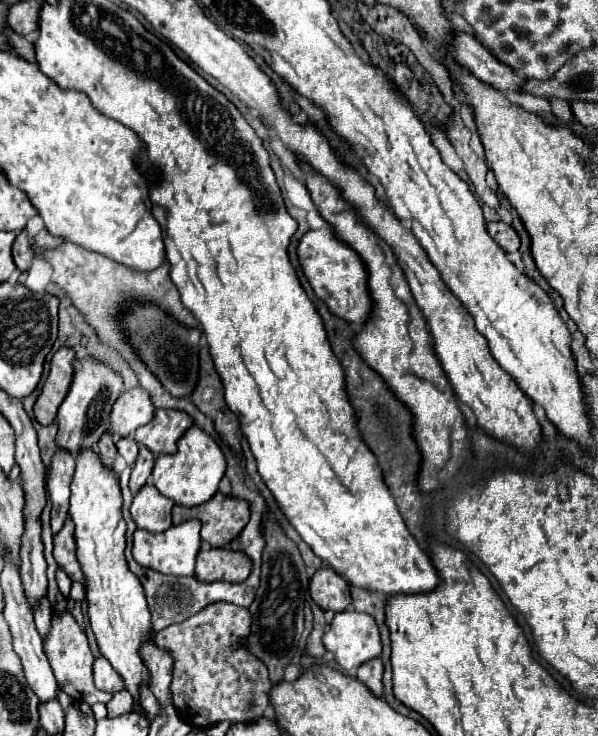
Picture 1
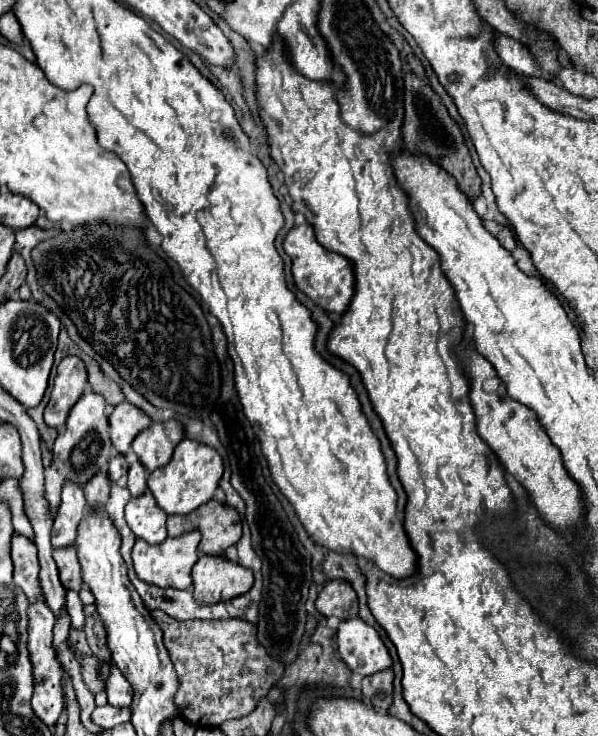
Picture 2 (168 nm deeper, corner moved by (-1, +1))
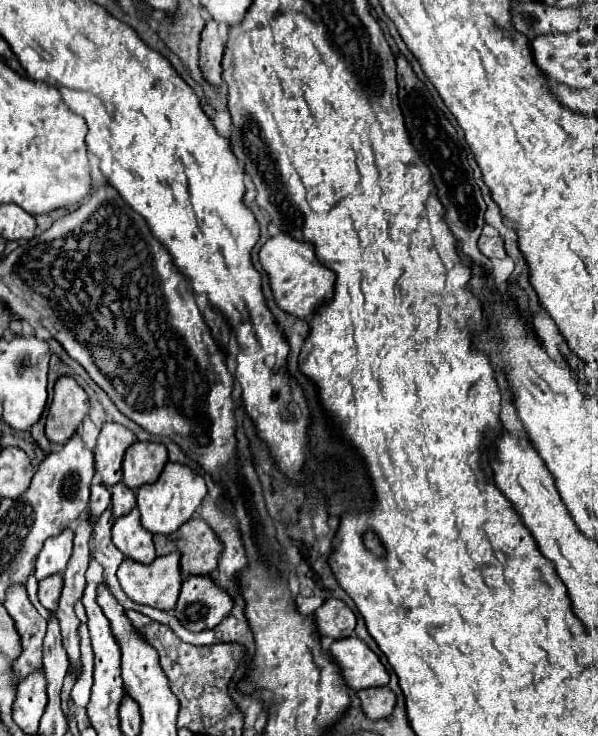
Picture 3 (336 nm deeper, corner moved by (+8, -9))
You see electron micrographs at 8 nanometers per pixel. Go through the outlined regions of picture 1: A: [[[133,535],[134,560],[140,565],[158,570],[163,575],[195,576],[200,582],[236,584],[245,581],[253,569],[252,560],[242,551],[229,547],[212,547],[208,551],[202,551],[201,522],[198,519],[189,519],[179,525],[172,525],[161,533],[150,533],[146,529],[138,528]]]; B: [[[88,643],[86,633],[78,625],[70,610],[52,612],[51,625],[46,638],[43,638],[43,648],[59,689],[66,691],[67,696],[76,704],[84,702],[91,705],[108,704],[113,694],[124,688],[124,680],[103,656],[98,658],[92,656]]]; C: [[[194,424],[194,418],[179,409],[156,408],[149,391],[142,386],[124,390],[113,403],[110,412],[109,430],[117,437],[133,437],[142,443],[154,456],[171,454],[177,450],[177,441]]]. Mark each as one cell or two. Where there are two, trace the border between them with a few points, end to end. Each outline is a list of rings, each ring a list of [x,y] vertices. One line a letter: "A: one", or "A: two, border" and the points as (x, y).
A: two, border (201, 550), (195, 557), (195, 575)
B: two, border (94, 658), (90, 669), (91, 679), (98, 688), (112, 694)
C: two, border (157, 408), (152, 418), (143, 424), (133, 436)

